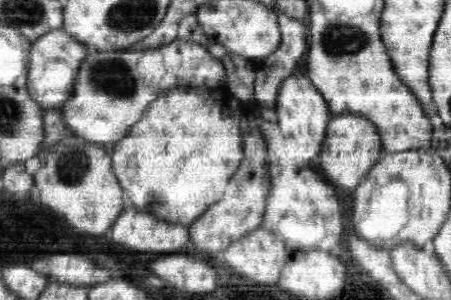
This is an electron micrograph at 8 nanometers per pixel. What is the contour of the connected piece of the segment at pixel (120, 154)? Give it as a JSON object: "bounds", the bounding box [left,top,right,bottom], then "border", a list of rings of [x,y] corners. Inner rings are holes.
{"bounds":[112,88,244,225],"border":[[[192,88],[168,91],[147,107],[144,115],[128,130],[126,137],[112,144],[112,170],[124,189],[128,205],[148,212],[158,220],[190,225],[212,203],[222,199],[224,189],[244,159],[240,137],[242,108],[238,108],[231,95],[225,96],[227,102],[216,101]]]}

